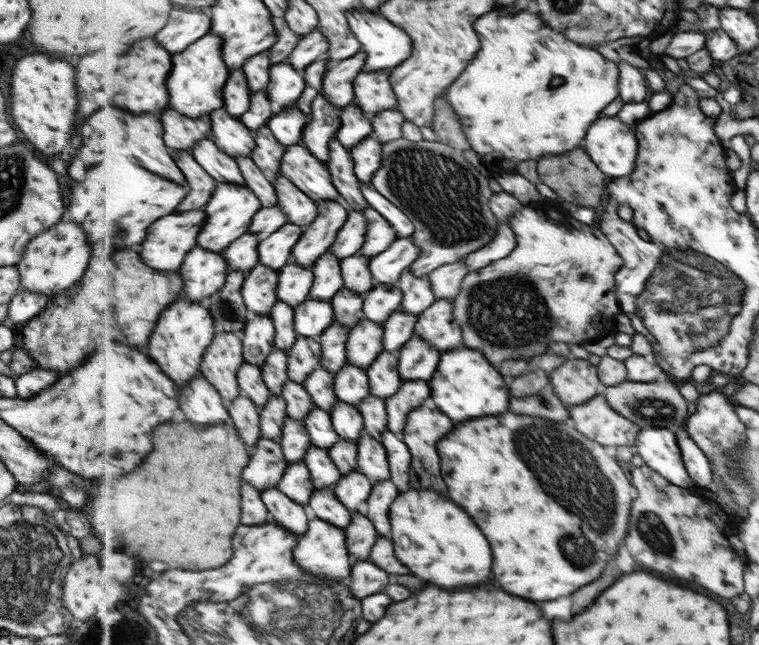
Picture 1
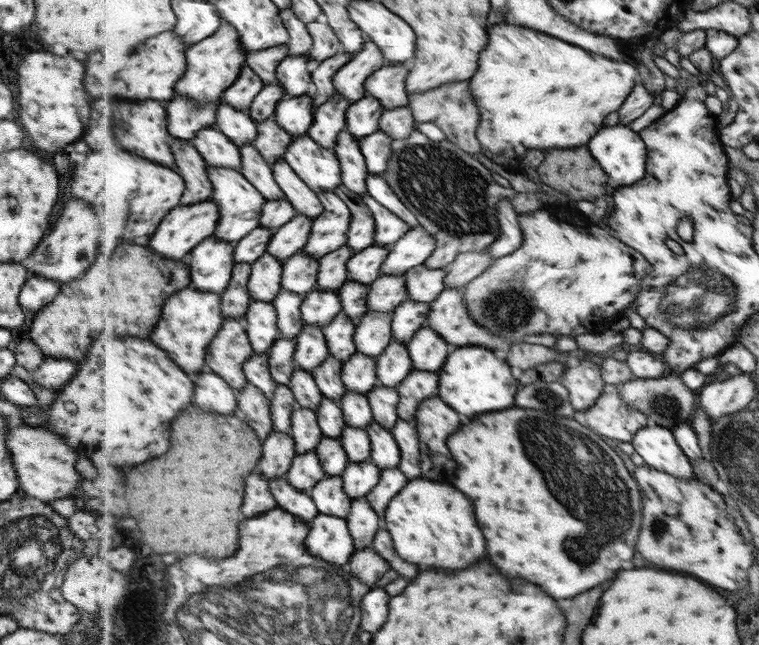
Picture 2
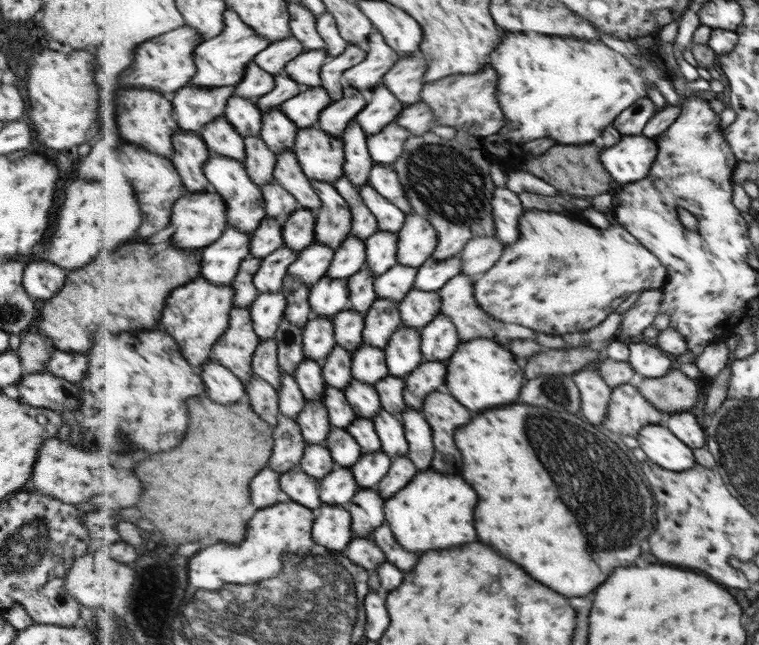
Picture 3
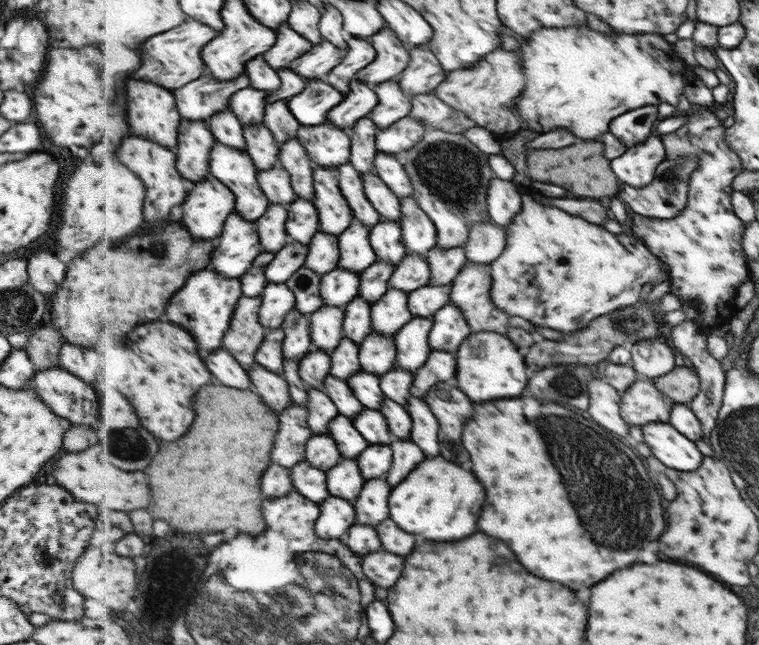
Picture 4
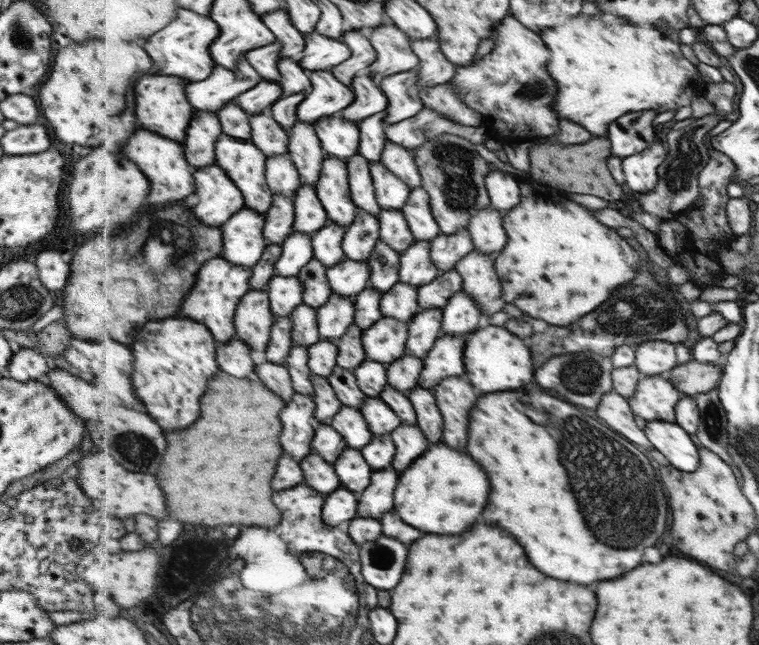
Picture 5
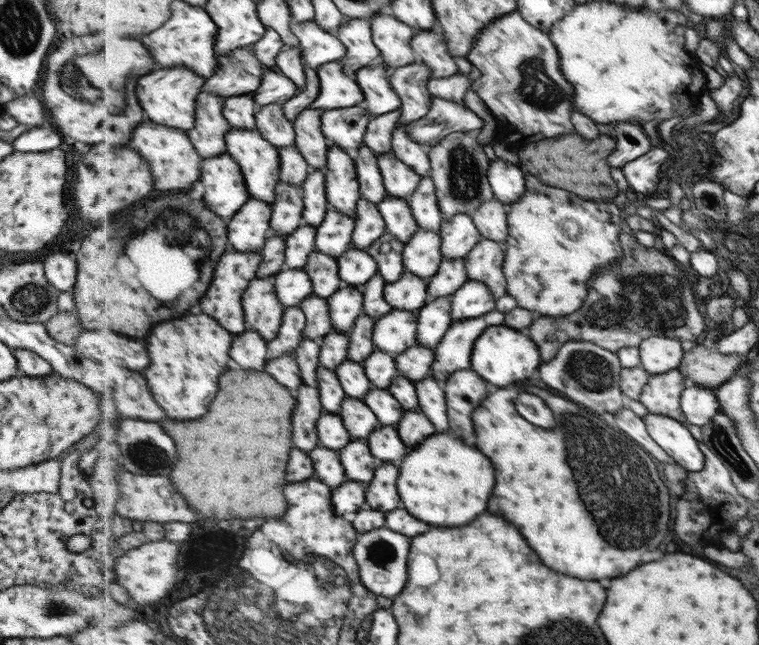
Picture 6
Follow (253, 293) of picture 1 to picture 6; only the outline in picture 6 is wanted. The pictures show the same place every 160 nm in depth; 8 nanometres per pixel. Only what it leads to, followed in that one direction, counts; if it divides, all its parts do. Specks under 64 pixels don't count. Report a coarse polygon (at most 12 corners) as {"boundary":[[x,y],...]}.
{"boundary":[[304,224],[286,238],[289,269],[304,268],[317,250],[317,227]]}

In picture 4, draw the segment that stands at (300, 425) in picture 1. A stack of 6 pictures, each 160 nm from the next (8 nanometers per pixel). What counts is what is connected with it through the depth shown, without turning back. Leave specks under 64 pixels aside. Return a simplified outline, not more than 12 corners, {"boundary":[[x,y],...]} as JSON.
{"boundary":[[307,386],[309,426],[327,435],[340,415],[335,401],[318,388]]}

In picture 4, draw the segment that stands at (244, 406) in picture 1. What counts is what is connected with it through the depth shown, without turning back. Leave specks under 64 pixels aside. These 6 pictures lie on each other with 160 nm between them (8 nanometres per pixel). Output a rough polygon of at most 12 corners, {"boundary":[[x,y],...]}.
{"boundary":[[259,363],[248,374],[274,413],[293,404],[289,383]]}

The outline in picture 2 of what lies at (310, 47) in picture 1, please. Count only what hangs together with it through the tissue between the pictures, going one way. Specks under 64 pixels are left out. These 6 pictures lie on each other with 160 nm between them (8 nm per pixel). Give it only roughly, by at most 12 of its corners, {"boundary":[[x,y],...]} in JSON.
{"boundary":[[324,19],[310,22],[318,64],[345,50],[336,30]]}

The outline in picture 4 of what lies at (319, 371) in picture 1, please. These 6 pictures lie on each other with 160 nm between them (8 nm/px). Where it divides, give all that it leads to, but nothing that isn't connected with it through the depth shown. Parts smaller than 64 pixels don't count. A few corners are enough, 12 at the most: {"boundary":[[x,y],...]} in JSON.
{"boundary":[[349,337],[331,352],[331,375],[361,371],[360,345]]}

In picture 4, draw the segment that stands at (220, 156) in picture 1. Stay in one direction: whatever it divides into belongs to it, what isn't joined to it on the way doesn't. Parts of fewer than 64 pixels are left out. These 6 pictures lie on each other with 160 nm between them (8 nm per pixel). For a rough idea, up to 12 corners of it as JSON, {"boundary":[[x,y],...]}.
{"boundary":[[230,109],[215,114],[208,127],[235,150],[247,149],[244,125]]}

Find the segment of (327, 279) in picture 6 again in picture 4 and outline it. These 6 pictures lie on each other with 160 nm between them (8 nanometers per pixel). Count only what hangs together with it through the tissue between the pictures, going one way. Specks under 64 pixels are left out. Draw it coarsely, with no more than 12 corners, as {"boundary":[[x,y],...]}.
{"boundary":[[301,267],[286,283],[296,309],[310,316],[325,305],[322,276]]}

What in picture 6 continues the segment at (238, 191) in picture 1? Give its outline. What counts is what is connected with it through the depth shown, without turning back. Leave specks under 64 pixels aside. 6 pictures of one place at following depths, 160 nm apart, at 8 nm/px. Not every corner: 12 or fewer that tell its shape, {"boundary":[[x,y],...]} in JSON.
{"boundary":[[234,128],[227,154],[251,196],[273,204],[280,150],[259,129]]}

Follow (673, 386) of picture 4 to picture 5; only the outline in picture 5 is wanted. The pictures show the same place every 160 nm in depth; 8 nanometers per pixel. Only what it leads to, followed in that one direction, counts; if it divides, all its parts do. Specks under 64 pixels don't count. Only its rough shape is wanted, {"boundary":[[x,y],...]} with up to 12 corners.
{"boundary":[[691,358],[668,377],[683,394],[718,388],[723,366]]}

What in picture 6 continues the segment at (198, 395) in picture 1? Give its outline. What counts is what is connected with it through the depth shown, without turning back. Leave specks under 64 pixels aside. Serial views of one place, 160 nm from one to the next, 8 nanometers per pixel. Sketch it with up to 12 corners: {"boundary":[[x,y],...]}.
{"boundary":[[256,330],[235,336],[233,365],[265,371],[268,342]]}

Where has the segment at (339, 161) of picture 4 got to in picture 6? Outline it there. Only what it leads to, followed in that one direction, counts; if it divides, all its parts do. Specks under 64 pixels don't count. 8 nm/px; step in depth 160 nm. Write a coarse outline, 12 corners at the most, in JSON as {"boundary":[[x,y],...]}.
{"boundary":[[363,104],[327,110],[325,136],[355,157],[372,120]]}

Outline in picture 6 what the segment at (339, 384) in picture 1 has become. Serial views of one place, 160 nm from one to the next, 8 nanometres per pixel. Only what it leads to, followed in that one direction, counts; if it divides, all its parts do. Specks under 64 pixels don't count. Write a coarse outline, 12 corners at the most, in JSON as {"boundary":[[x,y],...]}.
{"boundary":[[417,312],[376,321],[376,348],[393,356],[419,344]]}

